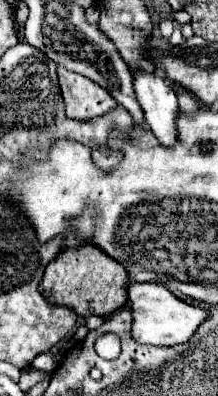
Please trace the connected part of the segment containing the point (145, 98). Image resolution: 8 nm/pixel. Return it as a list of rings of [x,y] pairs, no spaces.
[[[143,72],[133,78],[133,84],[149,128],[169,148],[177,142],[177,116],[181,114],[171,84],[165,78]]]

